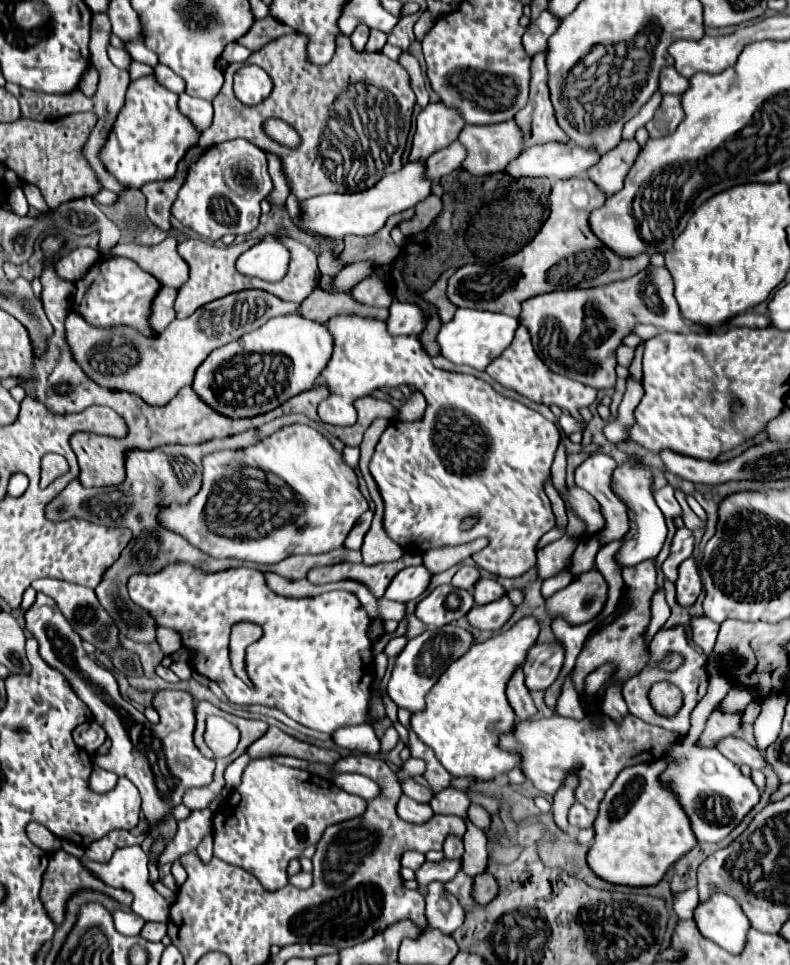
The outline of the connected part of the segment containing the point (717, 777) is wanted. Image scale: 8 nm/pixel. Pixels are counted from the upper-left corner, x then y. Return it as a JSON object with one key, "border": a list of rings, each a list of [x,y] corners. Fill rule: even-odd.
{"border":[[[718,673],[714,677],[710,677],[708,685],[708,695],[696,705],[691,713],[691,727],[688,735],[680,737],[666,753],[668,757],[668,767],[664,769],[664,773],[660,775],[662,785],[672,791],[678,799],[678,803],[682,805],[682,809],[686,811],[690,825],[692,825],[692,833],[696,837],[698,843],[718,843],[724,837],[728,837],[728,833],[744,819],[744,815],[758,803],[760,799],[760,791],[758,787],[752,783],[750,777],[742,775],[742,771],[728,761],[718,749],[714,747],[702,747],[698,745],[700,733],[705,729],[706,721],[714,709],[714,703],[718,703],[720,699],[726,697],[730,689],[730,681],[726,675]],[[706,801],[720,801],[720,819],[710,821],[706,815]]]}

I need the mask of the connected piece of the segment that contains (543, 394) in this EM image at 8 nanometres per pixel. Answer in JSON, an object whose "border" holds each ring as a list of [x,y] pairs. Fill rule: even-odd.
{"border":[[[522,323],[518,325],[516,337],[514,337],[514,341],[510,343],[510,347],[486,367],[486,373],[488,373],[494,381],[498,381],[500,385],[504,385],[504,387],[508,387],[508,389],[514,389],[516,393],[528,397],[528,399],[534,401],[534,403],[542,403],[542,405],[548,405],[548,407],[550,407],[550,405],[558,405],[558,407],[562,407],[562,409],[568,409],[568,411],[570,411],[574,417],[578,417],[578,419],[580,419],[578,409],[580,409],[580,407],[588,407],[588,405],[596,399],[596,391],[594,391],[592,387],[586,387],[586,385],[578,383],[578,381],[568,379],[568,377],[556,375],[556,373],[552,373],[552,371],[540,361],[540,357],[536,355],[534,347],[532,347],[530,333],[528,333],[528,329],[526,329]]]}

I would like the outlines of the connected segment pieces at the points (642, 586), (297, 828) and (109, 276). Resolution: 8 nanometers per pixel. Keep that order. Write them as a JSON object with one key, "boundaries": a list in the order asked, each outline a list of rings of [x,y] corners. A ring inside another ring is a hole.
{"boundaries":[[[[646,559],[630,569],[622,571],[622,579],[626,585],[626,601],[622,603],[618,615],[614,621],[602,625],[598,631],[594,631],[582,645],[578,657],[576,657],[576,665],[570,673],[570,679],[576,687],[576,691],[580,695],[584,695],[584,687],[586,687],[586,677],[590,673],[594,673],[598,667],[610,663],[614,665],[614,673],[610,675],[610,679],[604,683],[604,687],[596,693],[598,699],[604,697],[604,691],[610,685],[622,685],[628,679],[636,677],[638,673],[642,673],[642,669],[650,663],[652,653],[646,641],[646,633],[648,633],[648,625],[652,621],[652,597],[658,591],[658,583],[656,583],[656,559]]],[[[258,759],[246,765],[240,787],[230,793],[230,797],[218,807],[214,815],[214,823],[212,823],[214,855],[230,865],[238,865],[248,873],[252,873],[262,883],[264,889],[276,891],[288,883],[286,867],[290,859],[300,857],[304,847],[316,845],[318,837],[324,833],[328,825],[360,817],[366,811],[366,805],[368,803],[362,797],[338,789],[322,775],[308,773],[304,769],[290,769],[272,759]]],[[[100,257],[82,275],[82,279],[74,283],[74,287],[76,287],[76,293],[72,299],[72,311],[78,313],[88,325],[100,327],[100,329],[114,329],[114,327],[126,325],[148,339],[154,339],[158,335],[150,323],[150,313],[152,313],[154,299],[160,291],[160,283],[154,275],[144,271],[132,259]]]]}

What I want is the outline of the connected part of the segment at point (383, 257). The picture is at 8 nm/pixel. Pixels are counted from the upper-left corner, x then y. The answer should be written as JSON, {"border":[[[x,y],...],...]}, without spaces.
{"border":[[[401,213],[390,216],[384,227],[372,237],[346,237],[346,249],[340,255],[342,267],[358,261],[372,261],[378,265],[388,265],[394,261],[400,253],[400,247],[392,241],[391,230],[404,219]]]}

